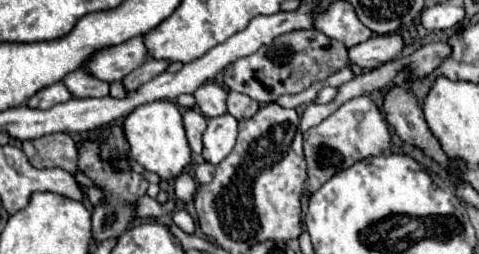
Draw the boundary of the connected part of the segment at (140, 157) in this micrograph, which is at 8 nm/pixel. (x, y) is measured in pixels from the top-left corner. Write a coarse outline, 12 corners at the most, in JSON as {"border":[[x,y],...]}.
{"border":[[176,104],[138,106],[124,132],[132,158],[162,180],[190,164]]}

